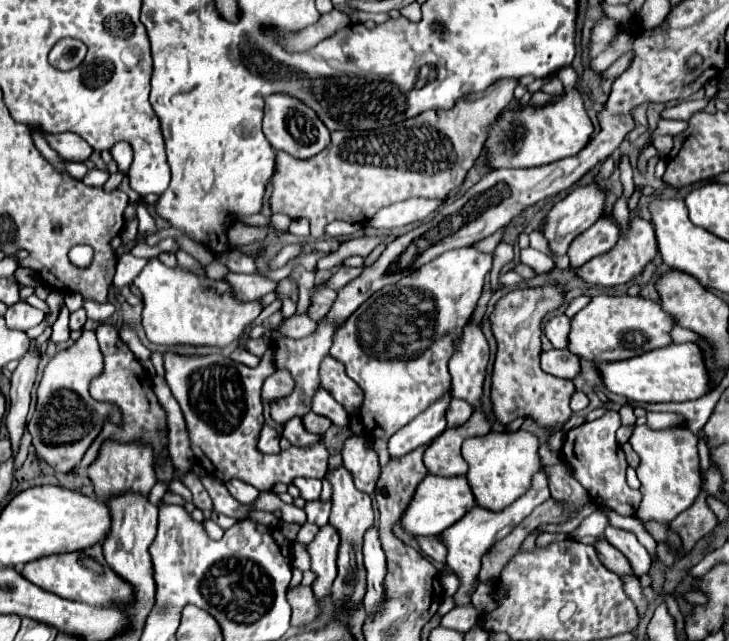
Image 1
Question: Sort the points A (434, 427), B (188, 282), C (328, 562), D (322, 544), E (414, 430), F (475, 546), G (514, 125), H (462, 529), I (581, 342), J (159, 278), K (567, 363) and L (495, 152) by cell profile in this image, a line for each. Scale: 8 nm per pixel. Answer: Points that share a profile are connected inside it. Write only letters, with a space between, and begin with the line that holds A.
A E
B J
C D
F H
G L
I
K

